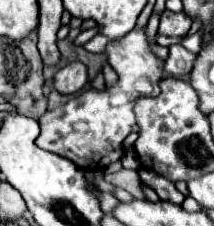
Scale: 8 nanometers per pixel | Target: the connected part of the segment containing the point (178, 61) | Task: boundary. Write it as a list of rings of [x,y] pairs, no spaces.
[[[173,44],[173,46],[169,46],[169,56],[165,60],[165,72],[169,76],[181,78],[181,76],[185,76],[185,74],[191,72],[195,58],[197,56],[191,54],[181,44]]]

